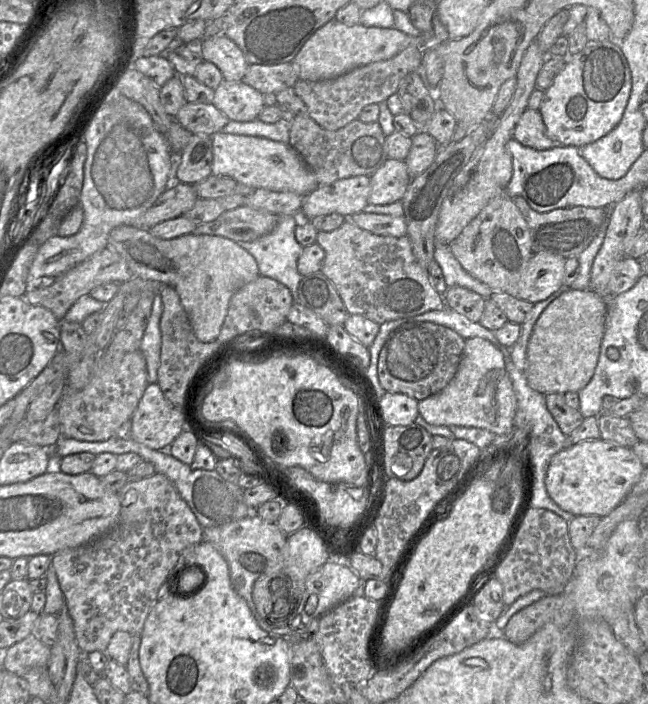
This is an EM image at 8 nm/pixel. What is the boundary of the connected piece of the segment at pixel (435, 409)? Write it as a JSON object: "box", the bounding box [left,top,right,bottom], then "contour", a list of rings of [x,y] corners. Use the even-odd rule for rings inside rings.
{"box":[418,338,516,436],"contour":[[[470,338],[465,341],[455,376],[441,391],[418,401],[418,412],[432,425],[476,427],[496,436],[510,436],[514,429],[516,404],[516,395],[501,351],[487,340]]]}

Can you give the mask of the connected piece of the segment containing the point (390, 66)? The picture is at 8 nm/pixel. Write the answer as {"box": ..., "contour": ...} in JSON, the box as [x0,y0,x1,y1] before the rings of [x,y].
{"box":[294,43,423,131],"contour":[[[411,43],[394,57],[373,62],[355,68],[337,78],[319,81],[298,80],[294,85],[294,92],[305,103],[308,108],[308,115],[319,126],[326,130],[336,131],[353,120],[358,119],[362,109],[369,104],[379,104],[386,101],[391,95],[397,93],[400,81],[411,72],[420,72],[423,50],[420,45]]]}

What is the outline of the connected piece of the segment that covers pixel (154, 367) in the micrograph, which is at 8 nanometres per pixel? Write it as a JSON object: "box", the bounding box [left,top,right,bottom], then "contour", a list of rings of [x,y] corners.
{"box":[139,294,162,383],"contour":[[[156,294],[153,299],[151,314],[139,349],[145,357],[148,383],[157,382],[161,353],[160,319],[162,311],[161,295]]]}

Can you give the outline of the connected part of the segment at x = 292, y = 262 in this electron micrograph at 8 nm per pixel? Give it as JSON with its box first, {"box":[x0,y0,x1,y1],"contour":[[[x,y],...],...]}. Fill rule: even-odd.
{"box":[238,215,302,303],"contour":[[[278,215],[278,222],[274,229],[252,242],[238,242],[256,260],[259,274],[272,278],[285,285],[291,292],[293,303],[298,302],[298,285],[302,276],[297,270],[297,260],[302,252],[302,246],[295,238],[295,229],[300,215]]]}

